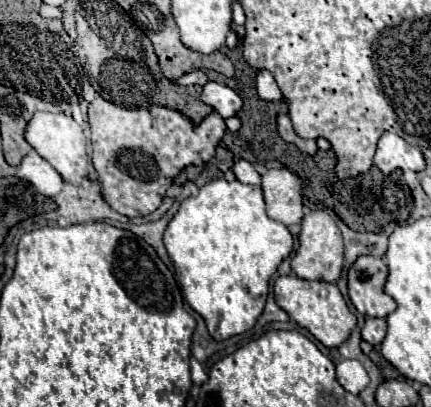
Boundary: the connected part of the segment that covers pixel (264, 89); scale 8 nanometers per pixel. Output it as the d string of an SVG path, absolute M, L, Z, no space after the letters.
M260 71L256 81L258 81L256 91L262 99L266 99L266 101L282 101L284 99L284 95L282 95L282 91L270 71Z

